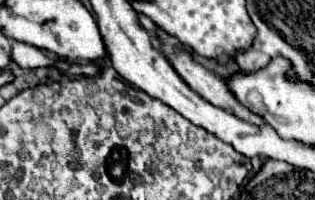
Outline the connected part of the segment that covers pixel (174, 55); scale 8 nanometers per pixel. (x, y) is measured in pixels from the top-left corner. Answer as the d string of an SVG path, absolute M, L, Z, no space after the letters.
M161 29L157 31L157 35L159 35L161 51L169 59L169 63L197 95L201 95L211 105L221 107L251 125L265 125L265 121L259 115L253 115L249 109L243 109L243 105L239 105L239 101L235 101L233 93L227 89L223 79L219 79L213 71L209 71L203 65L199 65L197 61L193 61L191 55L187 51L183 51L181 43L175 37L169 37Z

